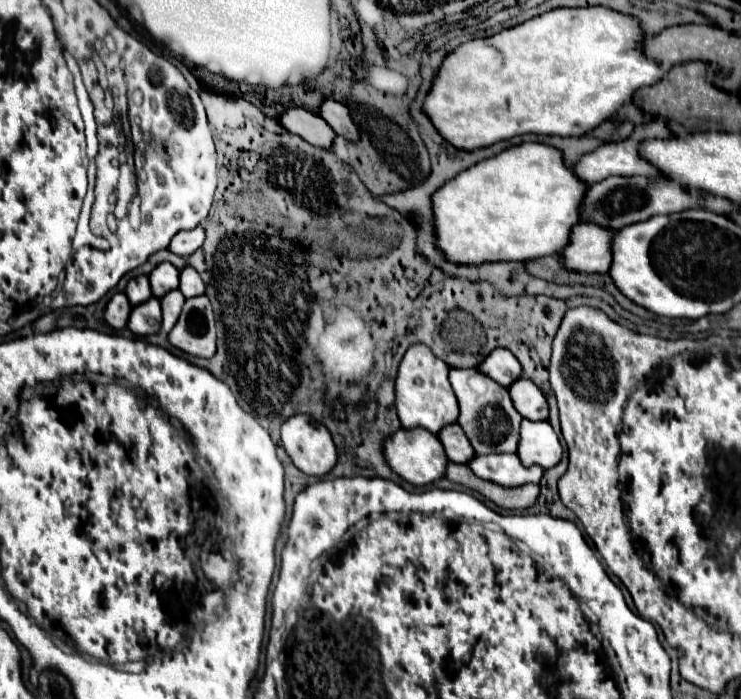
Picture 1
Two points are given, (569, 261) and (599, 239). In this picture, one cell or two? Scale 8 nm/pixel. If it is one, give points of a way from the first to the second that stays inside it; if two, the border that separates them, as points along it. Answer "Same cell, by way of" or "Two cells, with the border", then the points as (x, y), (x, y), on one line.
Same cell, by way of (586, 250)

